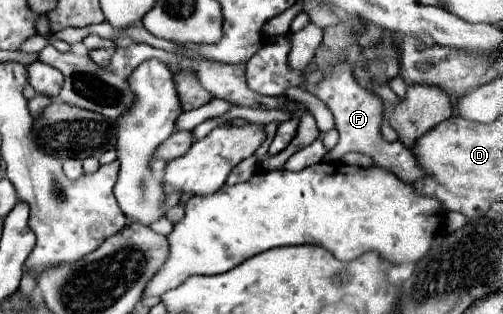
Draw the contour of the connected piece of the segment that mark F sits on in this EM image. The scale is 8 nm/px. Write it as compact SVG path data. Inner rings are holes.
M340 64L330 70L330 74L318 82L316 86L308 86L308 92L318 96L334 114L336 120L336 130L340 132L338 144L324 156L324 160L340 160L346 152L362 152L374 158L376 166L382 166L396 174L402 182L420 182L426 178L426 172L422 166L418 166L414 154L406 148L400 146L400 142L386 142L380 134L380 124L382 124L382 100L374 98L368 90L362 90L354 78L350 78L350 64Z

